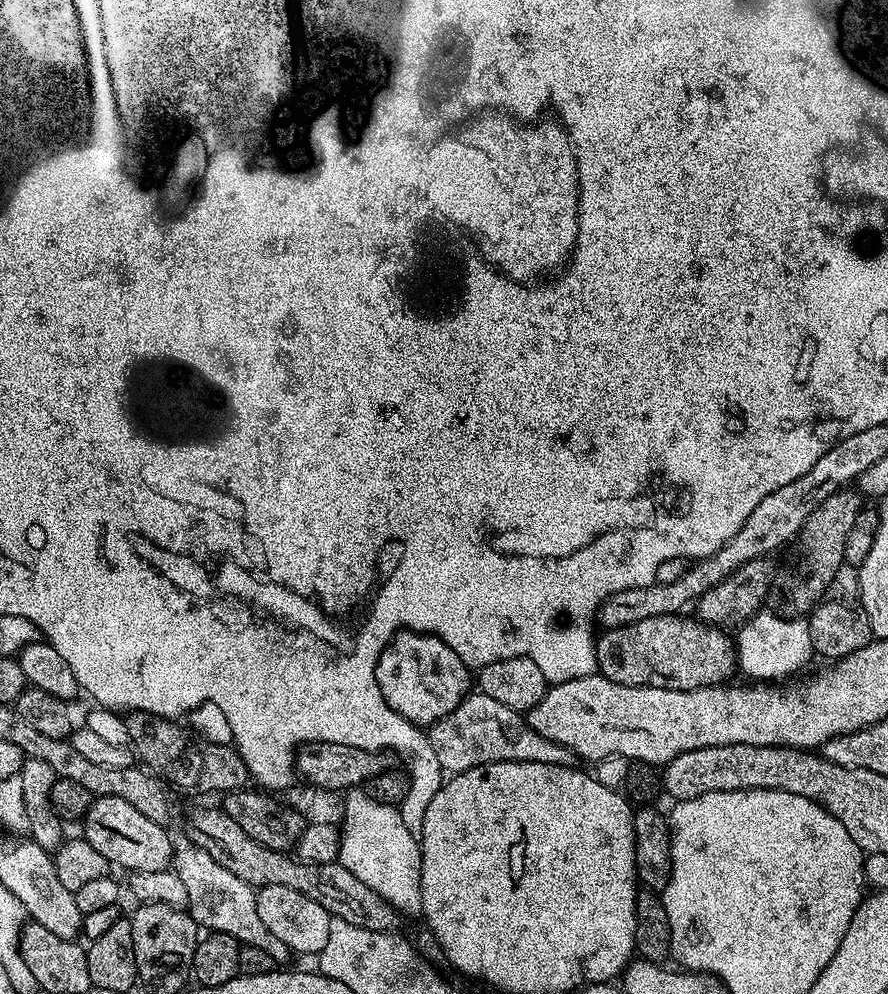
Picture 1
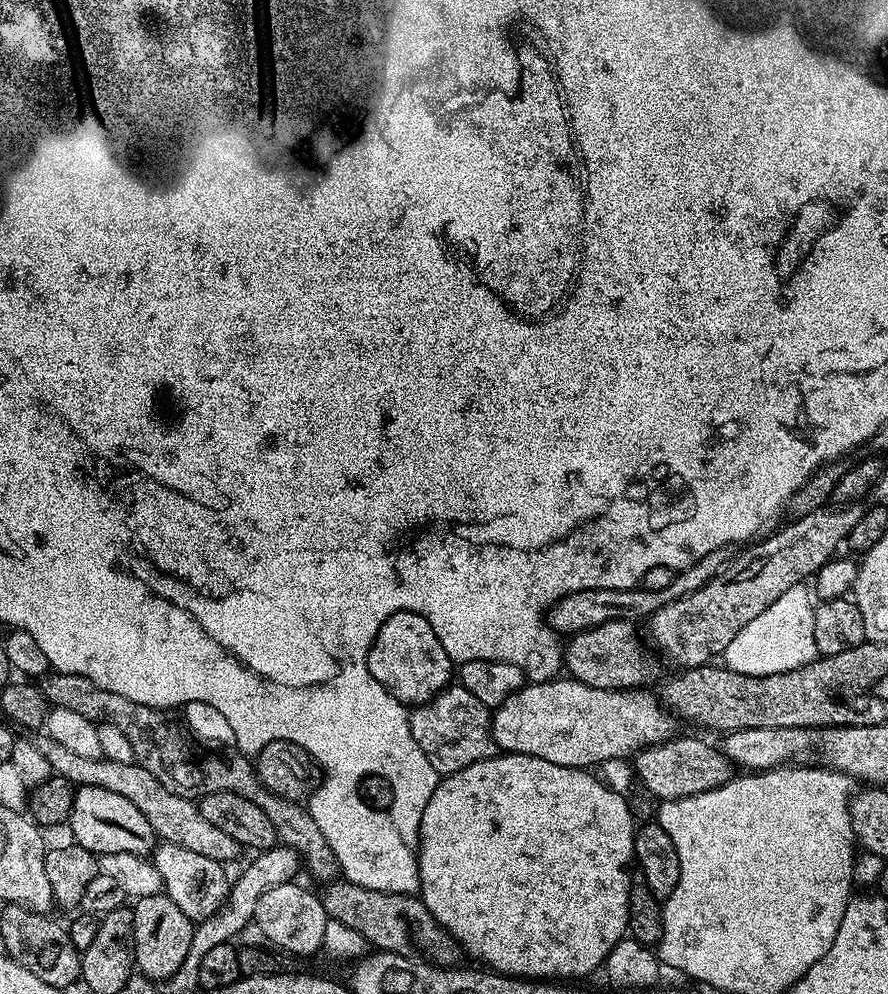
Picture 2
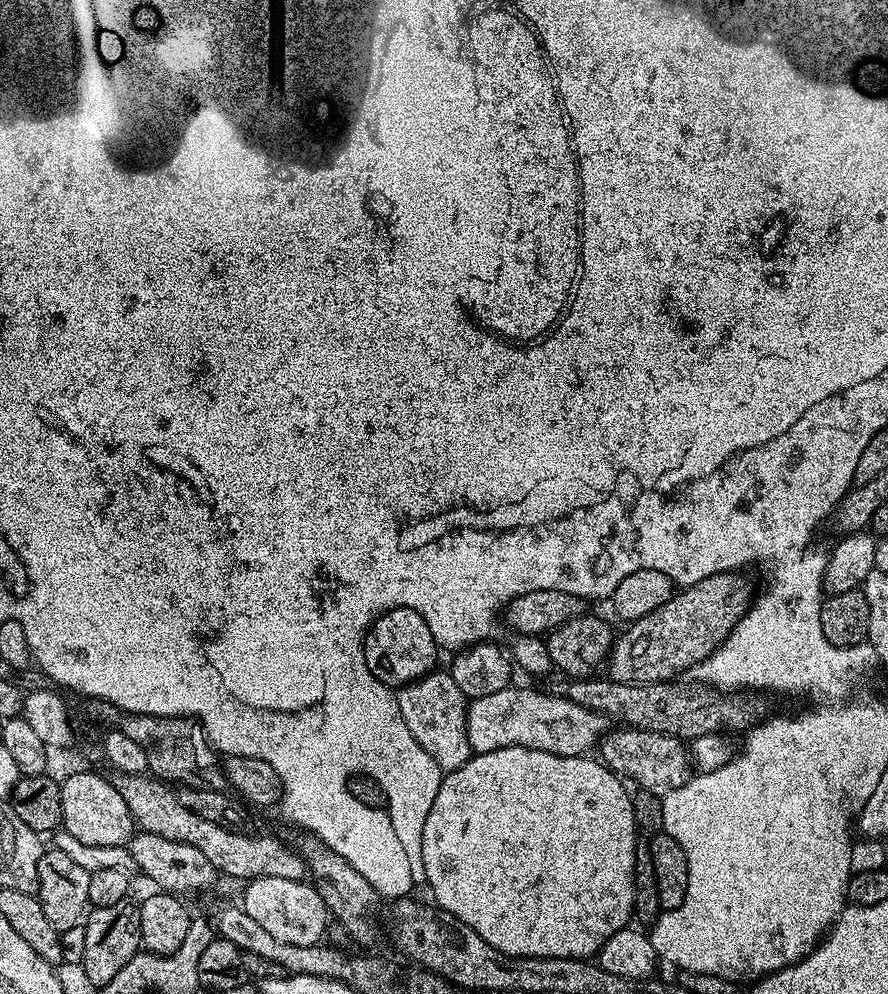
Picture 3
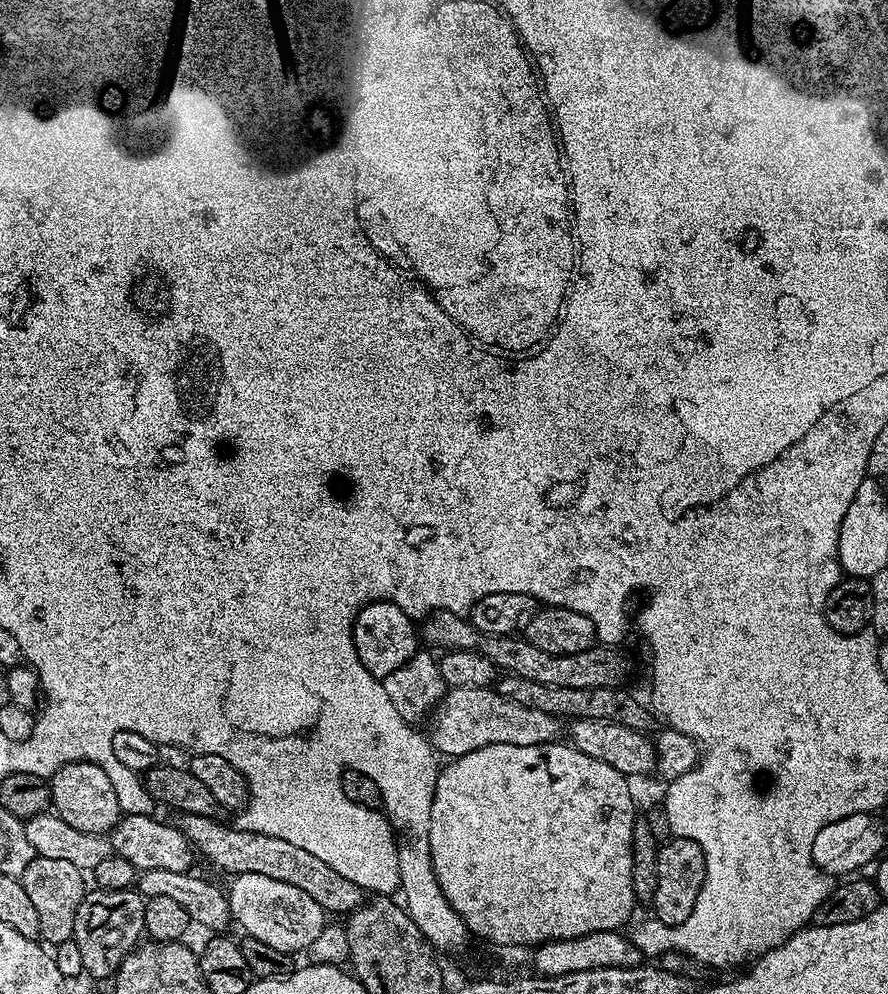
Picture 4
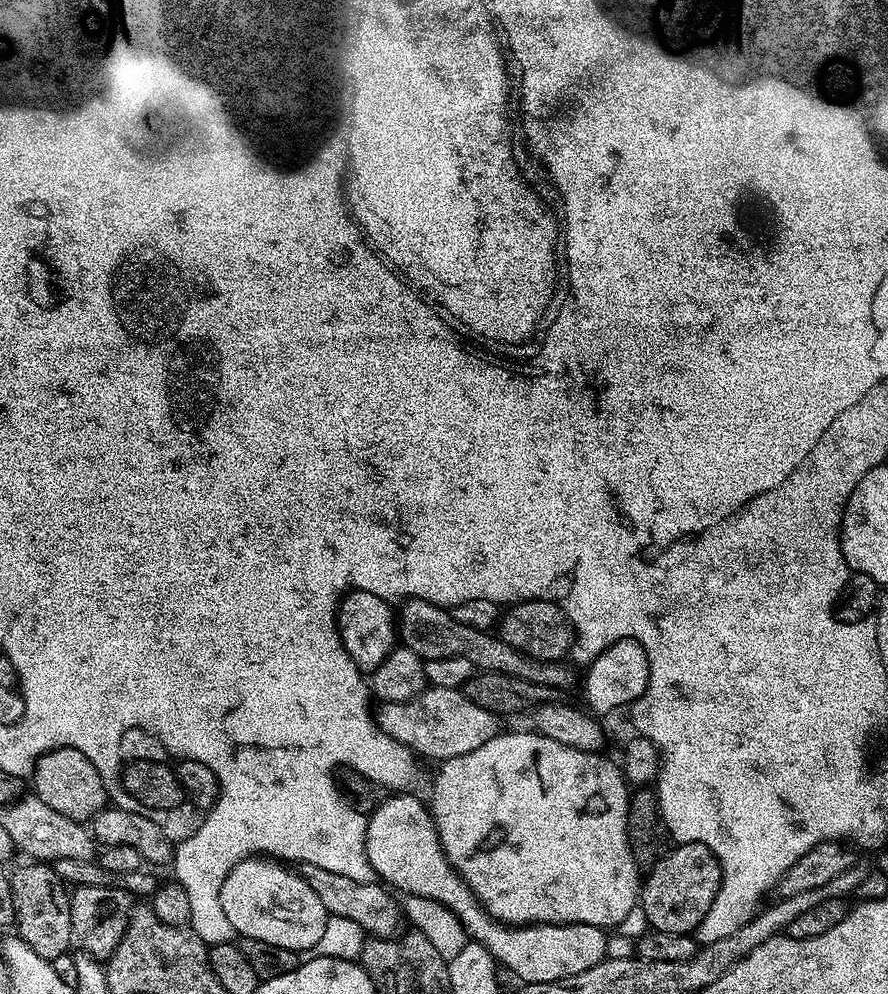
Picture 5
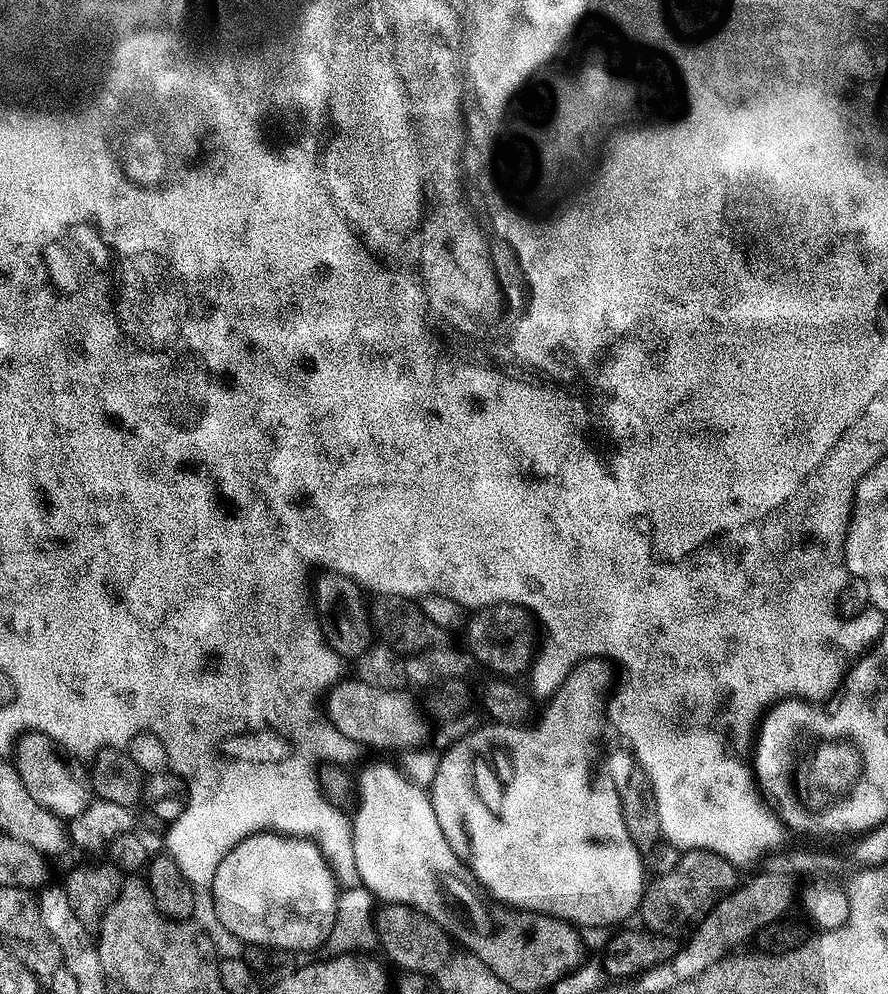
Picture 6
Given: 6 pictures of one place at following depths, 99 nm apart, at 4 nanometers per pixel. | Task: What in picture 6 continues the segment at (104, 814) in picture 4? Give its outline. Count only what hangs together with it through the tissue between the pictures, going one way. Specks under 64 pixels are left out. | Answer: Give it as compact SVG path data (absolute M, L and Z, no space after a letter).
M25 732L16 741L14 749L14 763L22 778L22 786L26 786L26 794L61 818L82 814L82 810L86 810L86 806L94 799L89 769L85 765L83 768L76 760L79 759L69 758L53 740L41 732Z

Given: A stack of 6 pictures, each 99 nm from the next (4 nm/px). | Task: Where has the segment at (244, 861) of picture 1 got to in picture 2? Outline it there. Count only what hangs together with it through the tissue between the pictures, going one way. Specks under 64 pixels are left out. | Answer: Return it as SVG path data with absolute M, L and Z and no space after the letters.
M337 878L325 888L328 889L322 892L322 899L328 919L342 922L342 926L350 926L350 930L358 930L373 949L411 956L440 968L450 968L457 963L455 938L436 921L434 914L430 914L419 895L379 892L352 884L345 878Z

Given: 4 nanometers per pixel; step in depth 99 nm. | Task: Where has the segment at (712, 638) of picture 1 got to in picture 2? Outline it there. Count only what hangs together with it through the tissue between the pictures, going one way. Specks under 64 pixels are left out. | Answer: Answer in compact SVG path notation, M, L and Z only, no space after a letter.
M619 620L602 622L602 626L575 633L562 652L562 664L567 675L586 686L617 690L636 690L648 686L651 680L659 681L661 661L655 655L648 656L636 628L633 621Z

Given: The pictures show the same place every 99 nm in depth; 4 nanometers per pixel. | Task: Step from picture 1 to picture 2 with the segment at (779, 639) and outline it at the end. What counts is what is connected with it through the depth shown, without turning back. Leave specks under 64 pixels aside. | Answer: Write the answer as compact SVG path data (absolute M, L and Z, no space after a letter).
M797 586L786 590L778 602L774 602L750 626L738 630L734 642L730 642L728 651L722 660L727 668L738 674L765 676L778 674L786 670L794 670L798 666L806 666L817 659L818 653L814 642L814 596L807 587Z

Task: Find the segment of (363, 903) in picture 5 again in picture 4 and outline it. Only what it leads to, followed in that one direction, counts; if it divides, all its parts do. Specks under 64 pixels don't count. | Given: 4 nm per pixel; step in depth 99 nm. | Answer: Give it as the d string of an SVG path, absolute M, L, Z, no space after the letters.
M183 814L179 817L180 833L188 839L197 853L202 852L216 868L229 872L235 878L242 874L266 874L277 882L286 882L289 886L298 886L302 894L310 894L314 902L323 908L325 913L341 912L347 914L365 903L366 892L344 878L333 867L322 862L315 854L302 850L282 838L270 838L270 834L244 832L241 828L219 824L219 819L198 814Z

